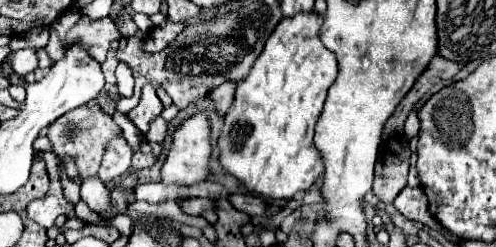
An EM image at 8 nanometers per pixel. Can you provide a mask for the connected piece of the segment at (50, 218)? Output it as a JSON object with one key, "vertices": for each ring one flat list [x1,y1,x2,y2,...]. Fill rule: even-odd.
{"vertices":[[39,151,37,157,41,157,45,161,45,165,47,165,51,187,49,187,45,197,33,199,27,205,27,215,33,221,37,221,41,227,49,229,59,215,69,215,73,211,73,205,69,201,65,201,65,197,63,197,63,189,61,189,59,175,57,175,57,159,53,157,53,153]]}

